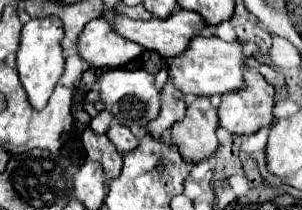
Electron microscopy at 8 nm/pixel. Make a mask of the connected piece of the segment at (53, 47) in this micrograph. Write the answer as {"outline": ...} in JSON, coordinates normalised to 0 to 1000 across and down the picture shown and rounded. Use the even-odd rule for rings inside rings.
{"outline":[[[152,76],[152,86],[106,86],[73,133],[66,181],[66,238],[60,238],[60,352],[66,390],[93,448],[99,495],[132,524],[152,505],[185,390],[199,381],[212,343],[212,257],[205,257],[205,181],[212,181],[212,124],[199,86]]]}

